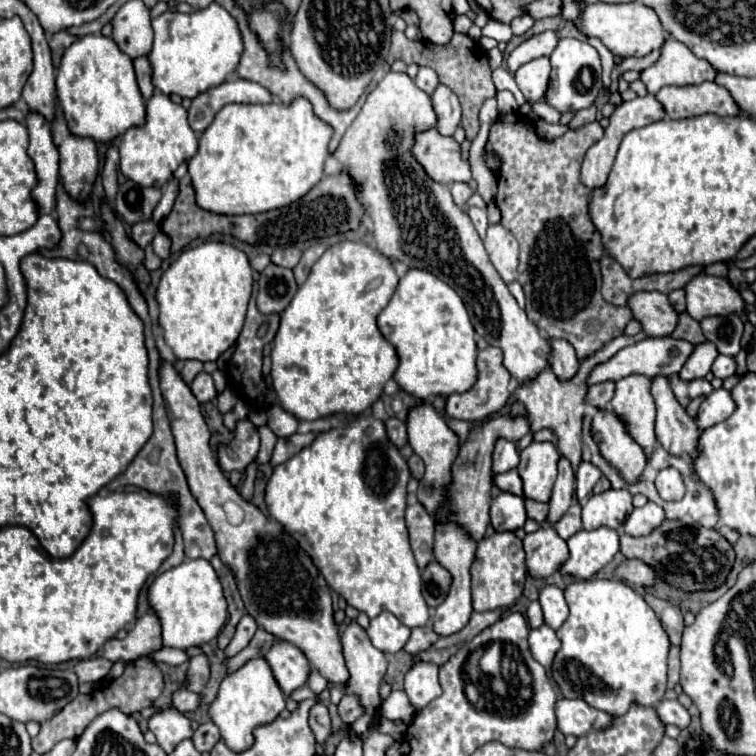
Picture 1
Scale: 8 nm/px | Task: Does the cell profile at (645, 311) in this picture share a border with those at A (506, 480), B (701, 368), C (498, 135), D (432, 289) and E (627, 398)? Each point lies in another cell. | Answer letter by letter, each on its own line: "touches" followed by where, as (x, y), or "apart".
A: apart
B: apart
C: touches (631, 310)
D: apart
E: apart

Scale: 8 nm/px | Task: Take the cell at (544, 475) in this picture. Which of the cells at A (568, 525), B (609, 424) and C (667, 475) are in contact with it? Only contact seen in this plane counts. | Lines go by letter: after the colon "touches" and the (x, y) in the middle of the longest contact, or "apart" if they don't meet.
A: apart
B: apart
C: apart

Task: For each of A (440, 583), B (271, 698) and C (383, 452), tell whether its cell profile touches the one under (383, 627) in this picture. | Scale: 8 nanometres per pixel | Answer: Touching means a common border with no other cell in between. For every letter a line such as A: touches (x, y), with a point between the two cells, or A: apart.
A: apart
B: apart
C: touches (395, 616)

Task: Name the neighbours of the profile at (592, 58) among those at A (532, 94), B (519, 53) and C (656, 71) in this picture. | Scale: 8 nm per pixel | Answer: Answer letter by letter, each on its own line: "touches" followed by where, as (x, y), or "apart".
A: touches (548, 79)
B: touches (553, 49)
C: apart

